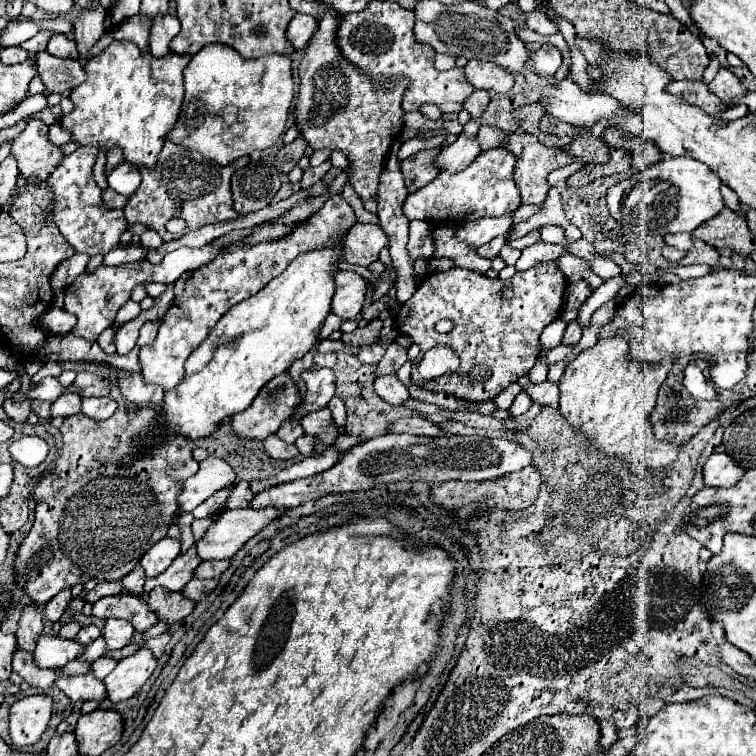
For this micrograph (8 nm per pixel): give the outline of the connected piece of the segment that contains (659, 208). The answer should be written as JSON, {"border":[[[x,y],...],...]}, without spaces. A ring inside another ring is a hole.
{"border":[[[663,158],[659,164],[639,172],[639,186],[635,176],[613,184],[607,190],[607,208],[611,216],[633,232],[645,234],[673,234],[693,232],[697,226],[721,212],[723,198],[719,192],[719,178],[709,166],[693,158]]]}

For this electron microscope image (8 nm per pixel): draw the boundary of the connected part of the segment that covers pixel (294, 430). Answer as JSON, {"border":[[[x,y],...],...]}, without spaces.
{"border":[[[291,420],[283,422],[283,426],[277,430],[277,436],[279,436],[281,440],[285,440],[287,444],[293,444],[301,434],[303,434],[303,428],[301,428],[299,424],[293,424]]]}

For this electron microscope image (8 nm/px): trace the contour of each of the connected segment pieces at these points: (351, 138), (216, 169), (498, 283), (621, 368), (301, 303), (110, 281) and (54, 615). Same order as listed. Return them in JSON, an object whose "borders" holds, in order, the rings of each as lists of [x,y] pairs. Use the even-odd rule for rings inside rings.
{"borders":[[[[327,6],[327,14],[321,18],[317,32],[307,46],[307,54],[301,60],[301,88],[297,94],[295,122],[313,150],[341,150],[349,158],[349,182],[353,190],[363,202],[373,202],[391,140],[403,128],[401,116],[405,112],[401,108],[401,96],[407,82],[399,78],[395,90],[379,90],[371,78],[343,60],[335,48],[335,30],[339,24],[335,14],[337,12]]],[[[167,140],[155,168],[139,168],[143,180],[125,206],[125,218],[129,224],[145,224],[147,228],[155,230],[165,242],[175,238],[175,234],[169,234],[165,228],[167,220],[171,218],[183,218],[187,222],[183,234],[193,232],[205,224],[235,220],[239,214],[233,210],[229,180],[233,172],[245,162],[247,160],[239,160],[231,166],[219,166],[211,160],[205,160],[199,152],[187,150]]],[[[543,262],[535,268],[529,268],[527,272],[517,272],[511,280],[487,278],[479,272],[465,270],[465,268],[431,272],[419,284],[417,292],[395,314],[395,322],[399,330],[403,334],[409,334],[413,342],[421,346],[421,352],[413,362],[411,384],[429,392],[453,394],[455,398],[463,398],[469,402],[493,400],[501,390],[517,382],[521,376],[525,376],[533,368],[537,360],[537,352],[539,352],[539,334],[547,324],[551,324],[553,320],[561,316],[565,288],[567,288],[565,276],[559,272],[555,262]],[[507,284],[515,288],[515,296],[511,300],[501,300],[497,292]],[[441,318],[451,318],[455,322],[455,330],[451,334],[435,332],[433,326]],[[437,344],[451,344],[455,352],[459,354],[461,364],[457,372],[445,374],[441,378],[425,380],[417,372],[417,366],[423,354]],[[467,376],[477,376],[477,378],[471,380]],[[475,380],[477,384],[473,384]]],[[[617,334],[601,338],[593,348],[581,350],[561,376],[559,410],[571,426],[581,430],[591,440],[597,450],[623,458],[629,470],[641,478],[657,474],[661,466],[665,468],[675,462],[679,452],[679,446],[655,438],[649,420],[655,410],[659,386],[667,378],[673,364],[675,358],[663,358],[659,364],[643,366],[641,362],[631,360],[629,342],[623,336]]],[[[345,232],[339,234],[339,240],[333,242],[331,246],[315,248],[315,250],[309,250],[309,252],[299,254],[299,256],[285,268],[283,274],[279,274],[277,278],[273,278],[273,280],[271,280],[265,288],[261,288],[255,296],[251,296],[251,298],[235,304],[235,306],[217,322],[217,326],[215,326],[215,330],[211,332],[211,336],[191,354],[191,358],[187,358],[187,362],[185,362],[185,378],[181,380],[181,384],[175,386],[173,390],[167,390],[167,392],[165,392],[163,412],[161,412],[161,424],[163,424],[165,428],[169,428],[171,432],[177,432],[177,434],[181,434],[181,436],[187,436],[187,438],[205,438],[205,436],[209,436],[225,416],[233,416],[233,414],[245,410],[245,408],[253,402],[253,398],[257,396],[257,392],[259,392],[271,378],[275,378],[277,374],[289,370],[289,366],[291,366],[297,358],[303,358],[303,354],[307,354],[311,348],[315,348],[315,344],[319,342],[319,330],[321,330],[325,318],[327,318],[329,312],[331,312],[331,298],[333,298],[333,292],[335,292],[335,278],[333,278],[333,274],[339,272],[337,264],[343,260],[343,238],[345,238]]],[[[209,244],[203,248],[179,248],[175,252],[165,254],[165,258],[159,264],[151,264],[149,260],[139,260],[133,264],[121,264],[121,266],[99,266],[93,274],[81,274],[67,290],[65,290],[65,310],[73,316],[77,316],[77,324],[73,326],[73,334],[81,336],[85,340],[97,340],[97,334],[103,332],[103,328],[109,328],[115,320],[117,310],[131,298],[133,289],[141,284],[173,284],[183,272],[197,270],[199,266],[211,262],[219,248],[211,248]]],[[[61,590],[55,598],[51,598],[51,600],[47,602],[47,606],[45,606],[47,618],[49,618],[51,622],[57,622],[57,620],[61,618],[61,614],[63,614],[63,610],[65,610],[65,606],[67,606],[69,600],[71,600],[71,590]]]]}

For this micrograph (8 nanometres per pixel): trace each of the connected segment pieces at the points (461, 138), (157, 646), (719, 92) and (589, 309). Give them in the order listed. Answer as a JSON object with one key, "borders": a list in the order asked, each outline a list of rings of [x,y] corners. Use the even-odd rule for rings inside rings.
{"borders":[[[[461,132],[451,146],[441,150],[441,154],[437,156],[437,166],[447,168],[449,172],[459,172],[467,168],[479,154],[481,154],[479,138]]],[[[161,634],[161,636],[157,636],[157,638],[149,638],[149,640],[145,642],[145,648],[149,648],[155,658],[159,658],[159,656],[163,654],[167,642],[169,642],[169,634]]],[[[719,68],[719,72],[715,74],[715,78],[713,78],[713,82],[709,84],[709,90],[717,96],[717,98],[721,98],[721,100],[737,100],[739,96],[743,96],[745,94],[745,88],[743,88],[743,84],[739,82],[739,78],[731,72],[731,70],[727,70],[727,68]]],[[[619,274],[619,276],[615,276],[615,278],[611,278],[611,280],[607,280],[601,288],[597,288],[587,300],[585,300],[585,304],[579,308],[579,324],[581,324],[581,328],[585,328],[587,324],[589,324],[589,320],[591,320],[591,314],[601,306],[601,304],[605,304],[605,302],[609,302],[617,292],[619,292],[619,288],[621,286],[625,286],[625,274]]]]}

